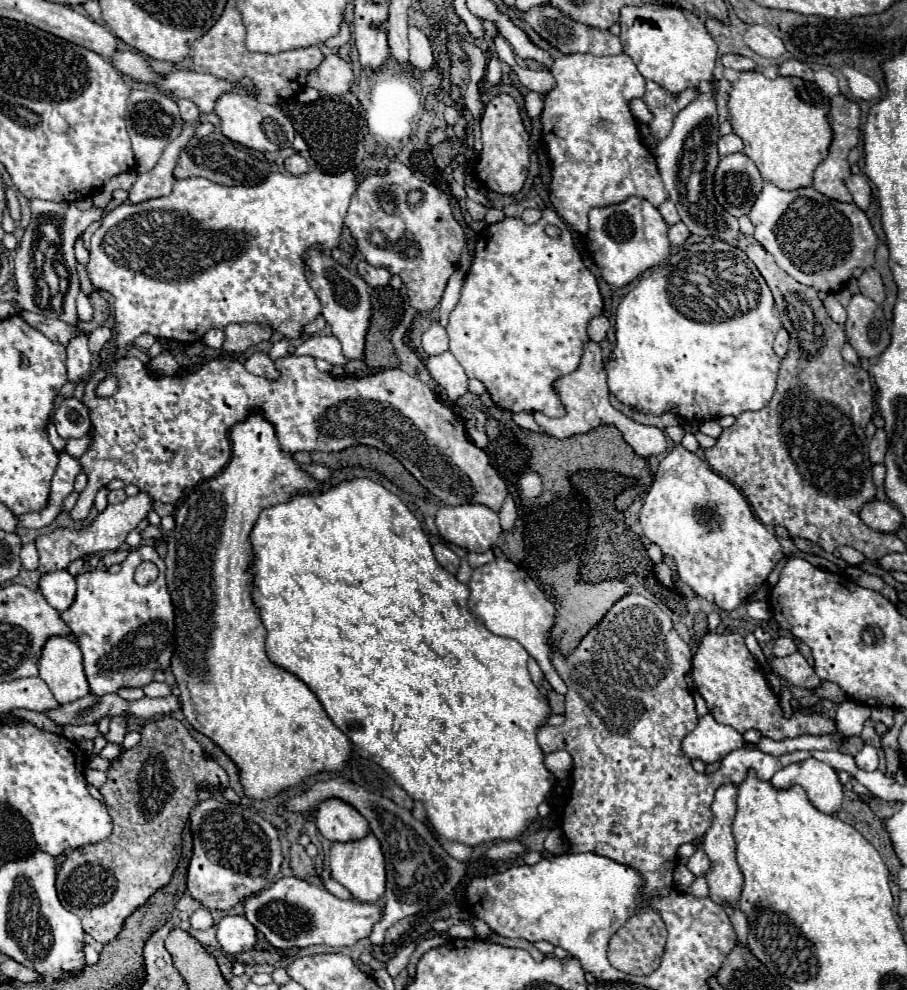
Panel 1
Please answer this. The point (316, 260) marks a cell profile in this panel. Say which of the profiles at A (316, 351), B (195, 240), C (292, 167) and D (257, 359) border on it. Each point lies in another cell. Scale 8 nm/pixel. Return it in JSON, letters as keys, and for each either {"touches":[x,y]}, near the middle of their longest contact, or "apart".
{"A":{"touches":[340,344]},"B":{"touches":[308,280]},"C":"apart","D":"apart"}

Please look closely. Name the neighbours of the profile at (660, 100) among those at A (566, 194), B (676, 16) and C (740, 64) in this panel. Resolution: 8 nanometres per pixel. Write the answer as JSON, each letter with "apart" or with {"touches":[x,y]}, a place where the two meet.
{"A":{"touches":[644,89]},"B":{"touches":[668,90]},"C":"apart"}

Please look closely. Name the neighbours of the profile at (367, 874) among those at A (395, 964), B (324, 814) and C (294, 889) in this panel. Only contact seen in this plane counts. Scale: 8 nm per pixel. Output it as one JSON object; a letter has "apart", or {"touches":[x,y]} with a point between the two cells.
{"A":"apart","B":{"touches":[350,840]},"C":{"touches":[362,901]}}

